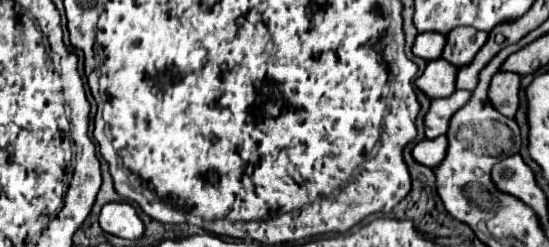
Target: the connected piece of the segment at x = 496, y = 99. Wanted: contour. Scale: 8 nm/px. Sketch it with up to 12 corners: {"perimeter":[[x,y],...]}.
{"perimeter":[[498,72],[490,82],[496,110],[514,118],[520,106],[520,76]]}

